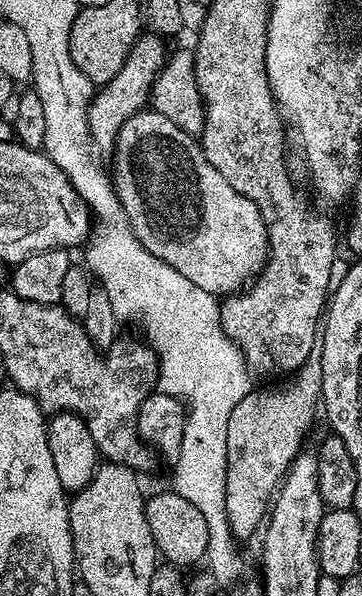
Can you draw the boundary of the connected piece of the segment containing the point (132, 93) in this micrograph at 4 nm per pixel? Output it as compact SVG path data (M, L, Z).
M155 33L140 34L134 45L131 46L129 57L125 57L125 65L121 65L121 73L117 73L117 77L113 77L113 81L102 84L92 94L91 103L87 106L87 124L91 130L91 143L100 152L102 152L101 150L107 151L107 153L114 152L121 127L148 106L155 80L165 63L162 41L164 42Z

